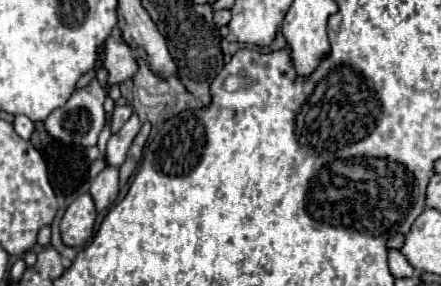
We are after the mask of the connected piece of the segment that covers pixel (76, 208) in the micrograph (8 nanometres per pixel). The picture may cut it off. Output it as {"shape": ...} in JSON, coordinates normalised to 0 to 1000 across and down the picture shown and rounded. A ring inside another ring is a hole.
{"shape":[[[202,675],[179,682],[147,738],[138,766],[138,829],[143,850],[156,864],[188,864],[206,822],[211,822],[211,787],[215,787],[215,710]]]}

